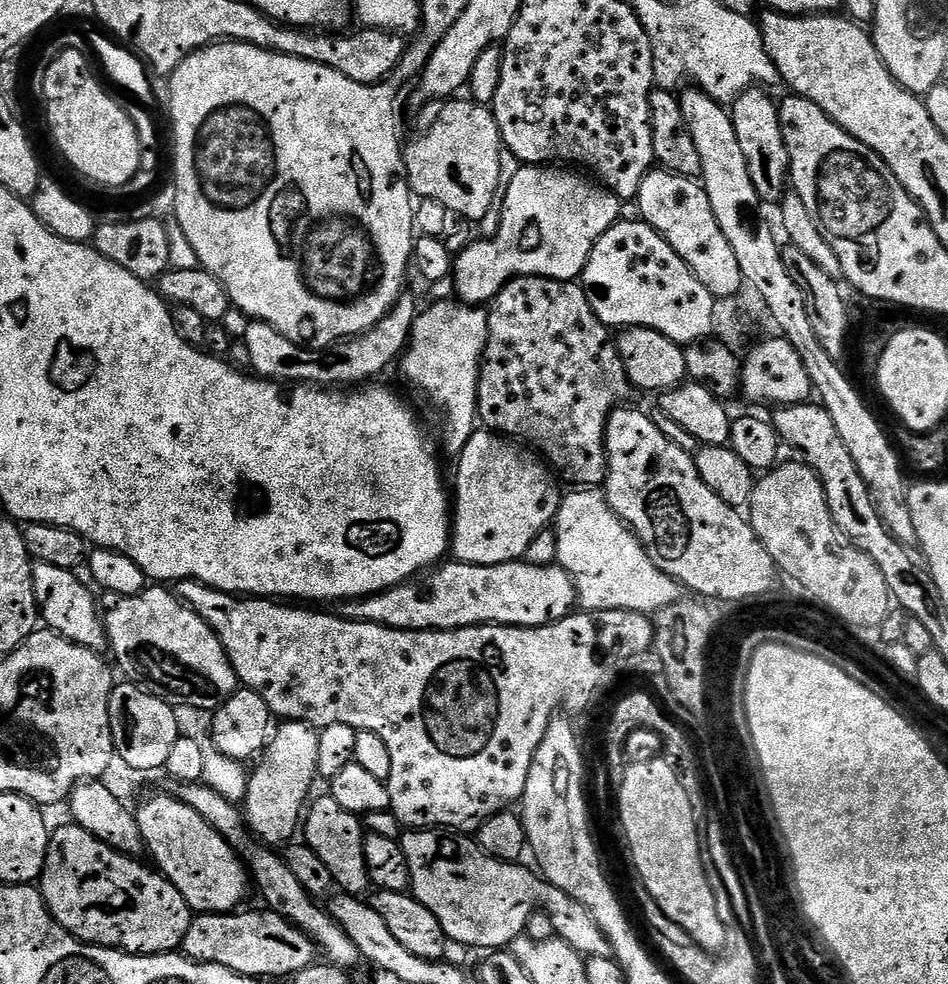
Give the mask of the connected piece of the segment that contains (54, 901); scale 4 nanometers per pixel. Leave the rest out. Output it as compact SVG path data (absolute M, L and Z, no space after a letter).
M65 822L61 828L51 829L48 853L44 859L44 873L40 875L38 887L56 923L77 940L101 948L118 948L122 952L131 952L133 956L157 956L163 952L175 952L186 938L194 913L186 898L178 894L176 887L166 877L147 863L140 863L144 862L115 852L109 844L94 838L94 834L86 829Z

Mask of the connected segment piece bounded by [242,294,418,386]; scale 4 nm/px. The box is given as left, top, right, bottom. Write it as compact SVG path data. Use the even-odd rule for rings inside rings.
M405 294L392 308L387 316L360 336L352 336L349 340L341 340L331 348L313 350L302 348L290 342L274 326L261 320L252 320L242 344L248 351L248 360L252 363L251 371L257 377L273 382L295 382L309 386L364 386L375 376L380 376L392 363L403 357L408 341L412 338L412 327L418 315L416 300L411 294Z

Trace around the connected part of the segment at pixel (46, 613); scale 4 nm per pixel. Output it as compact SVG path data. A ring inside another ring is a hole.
M33 563L32 577L39 619L43 623L45 620L48 623L45 625L51 631L74 641L75 644L93 650L103 649L107 645L108 636L104 633L104 622L97 597L92 597L93 589L87 583L84 585L76 575L77 573L70 568Z

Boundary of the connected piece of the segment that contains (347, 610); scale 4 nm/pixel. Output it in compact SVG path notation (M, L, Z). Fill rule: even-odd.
M512 560L509 564L461 564L459 562L441 563L431 570L400 584L397 588L388 588L385 592L378 592L375 596L366 596L359 600L350 600L343 605L343 619L361 620L367 624L384 624L387 628L401 628L407 632L452 632L456 628L474 628L478 624L502 624L510 628L541 628L547 624L558 622L562 618L573 615L577 607L576 587L565 568L559 566L546 567L544 565L532 565L520 560Z

